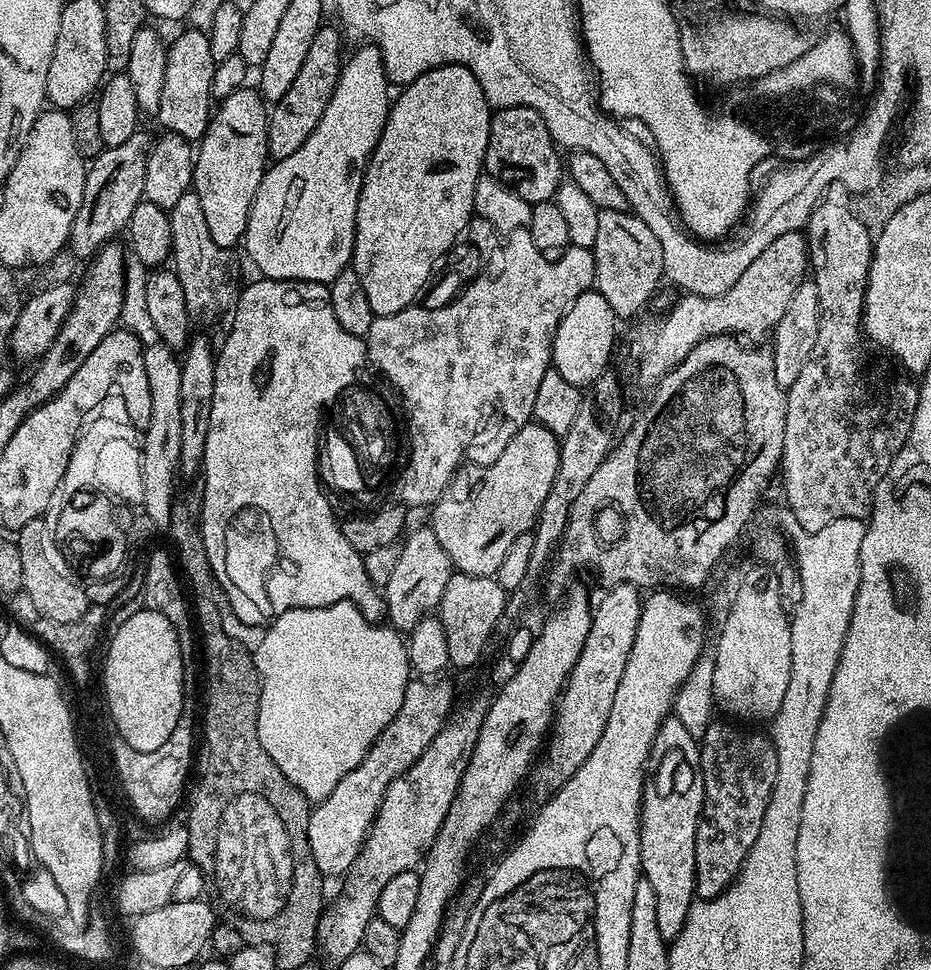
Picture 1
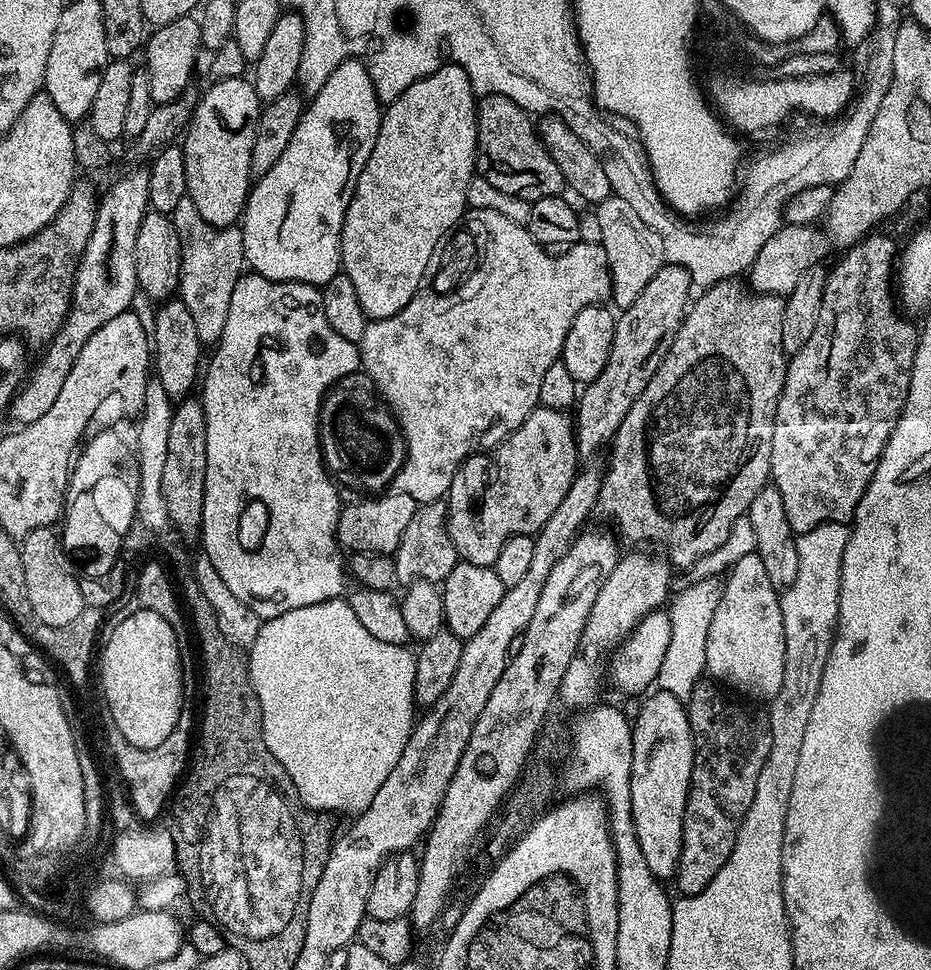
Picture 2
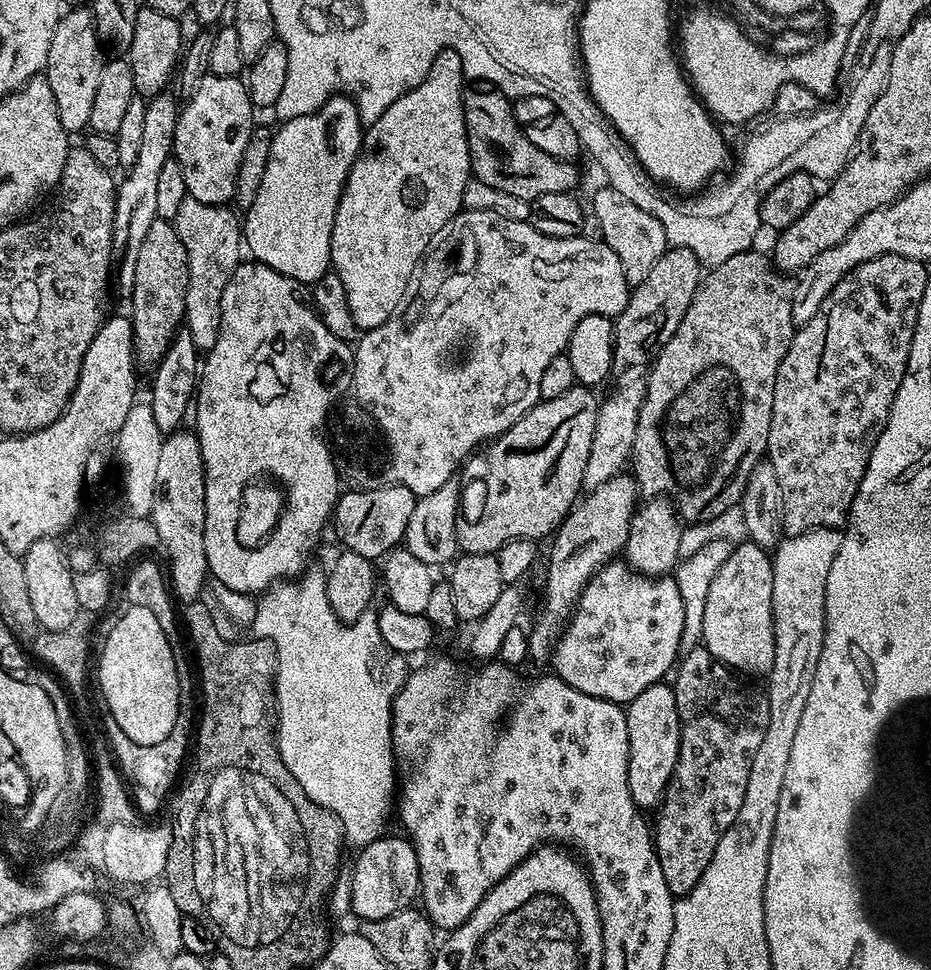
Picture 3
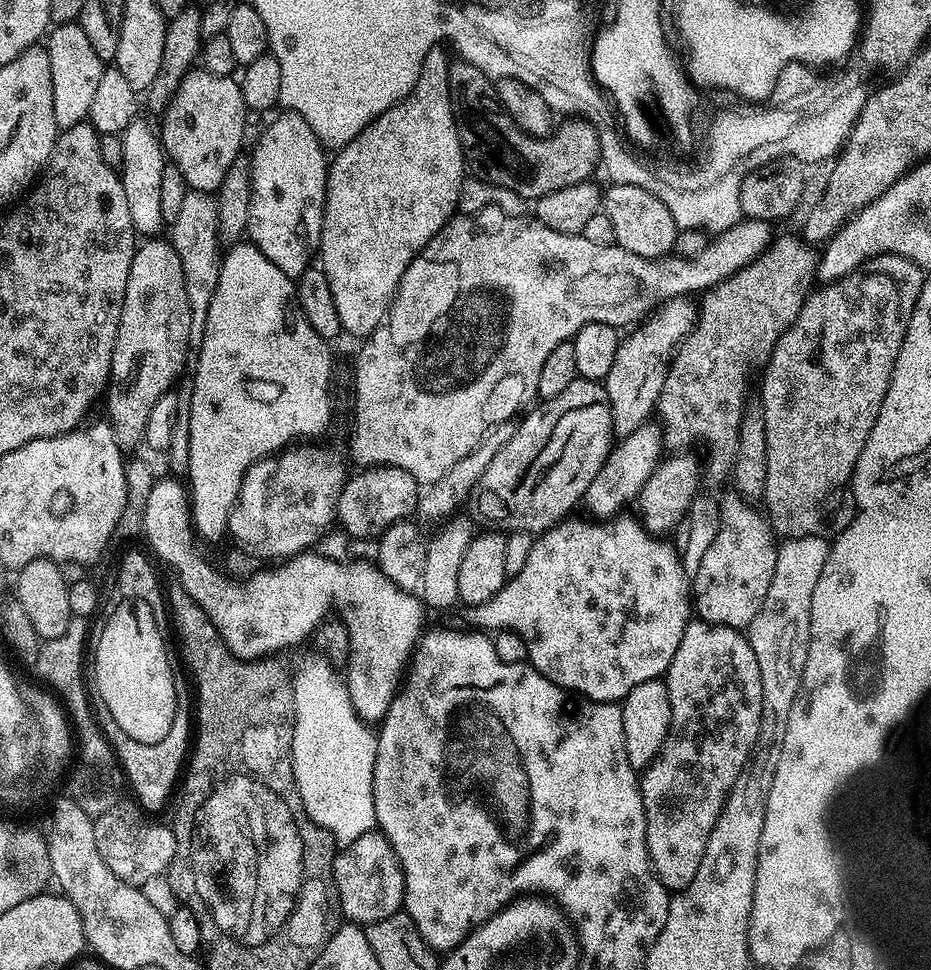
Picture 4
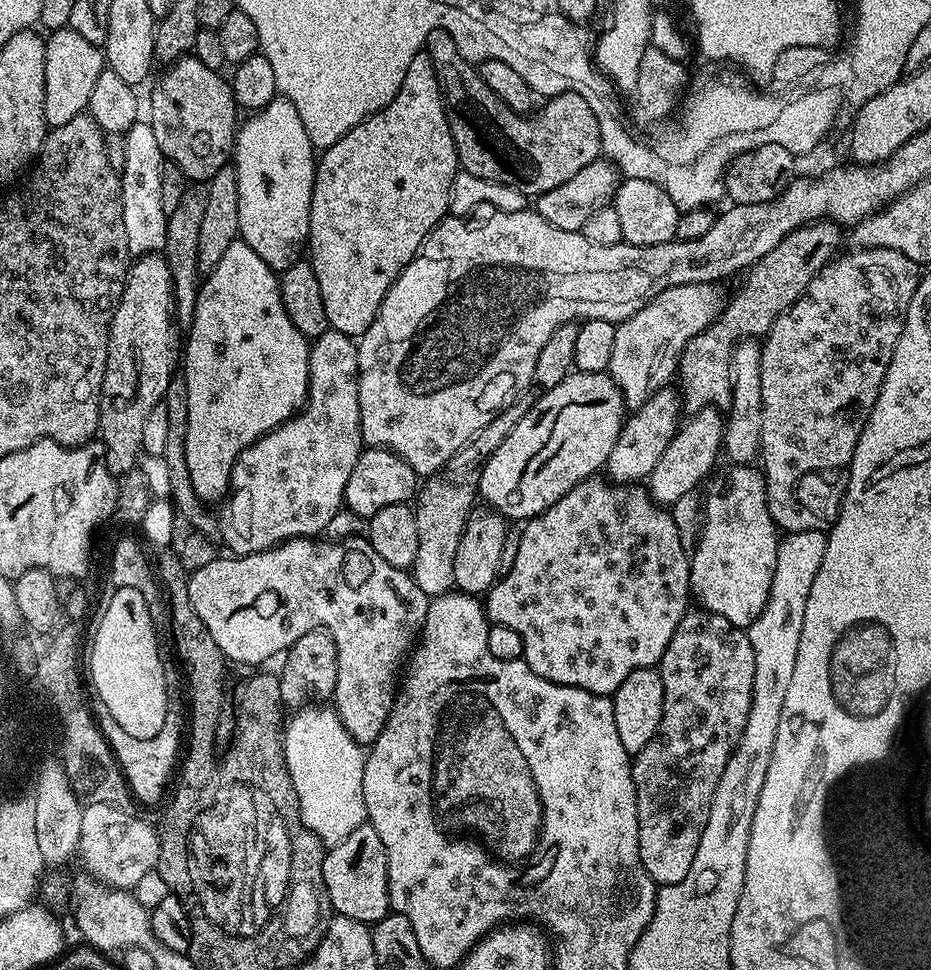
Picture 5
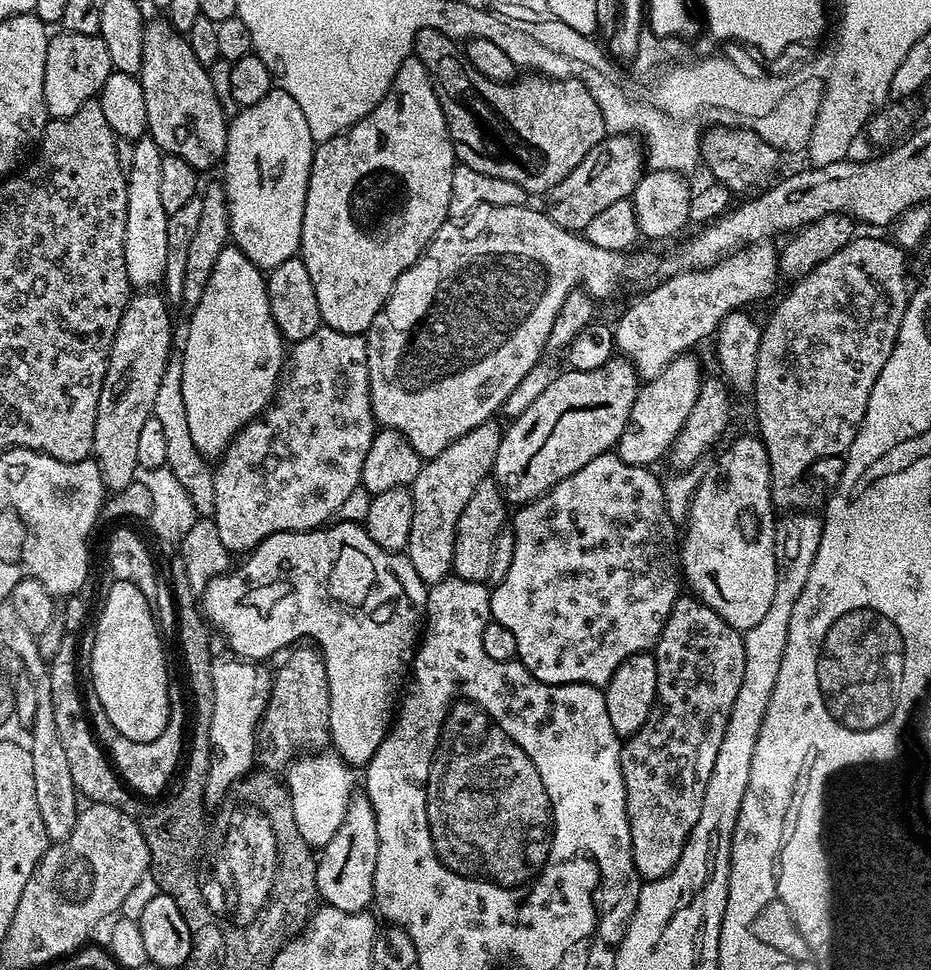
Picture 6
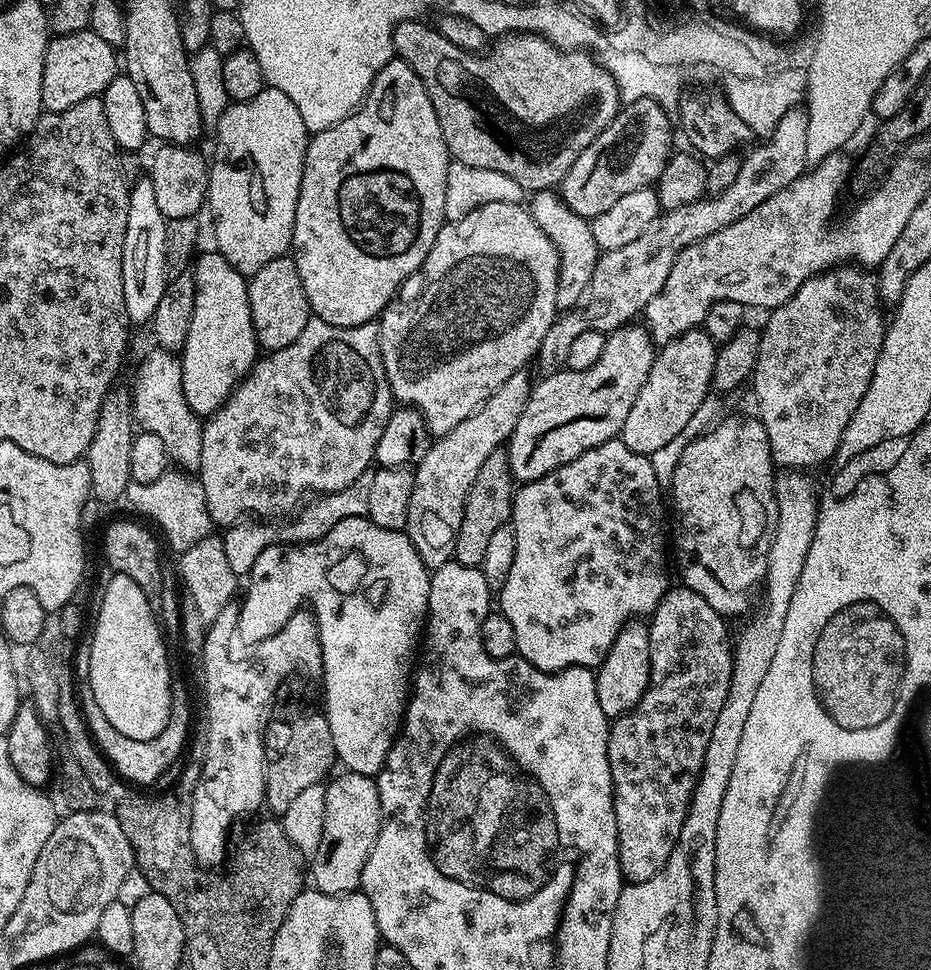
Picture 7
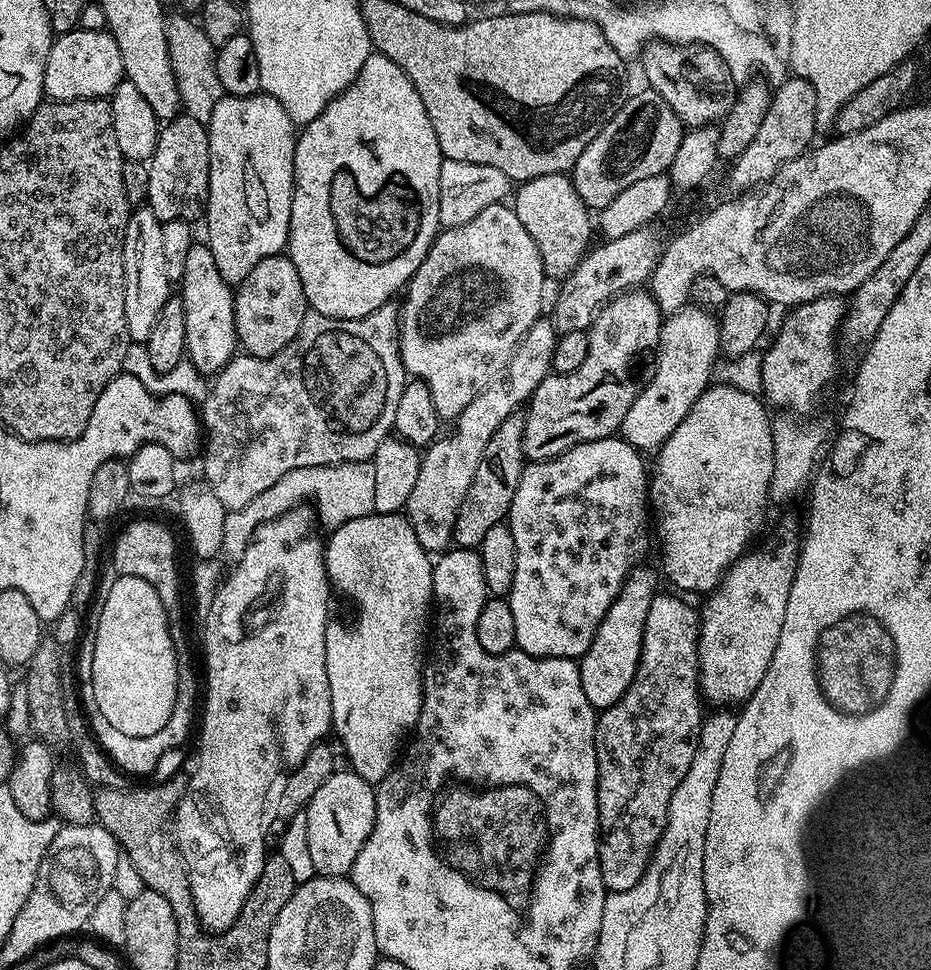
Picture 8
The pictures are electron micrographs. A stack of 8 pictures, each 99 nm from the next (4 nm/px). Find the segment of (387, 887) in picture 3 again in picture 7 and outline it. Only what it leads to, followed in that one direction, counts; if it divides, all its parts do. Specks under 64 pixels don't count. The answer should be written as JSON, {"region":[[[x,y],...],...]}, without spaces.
{"region":[[[347,770],[341,773],[333,775],[323,789],[326,818],[322,840],[318,854],[310,860],[310,880],[316,883],[315,891],[335,896],[359,889],[360,875],[380,829],[380,799],[375,779]]]}

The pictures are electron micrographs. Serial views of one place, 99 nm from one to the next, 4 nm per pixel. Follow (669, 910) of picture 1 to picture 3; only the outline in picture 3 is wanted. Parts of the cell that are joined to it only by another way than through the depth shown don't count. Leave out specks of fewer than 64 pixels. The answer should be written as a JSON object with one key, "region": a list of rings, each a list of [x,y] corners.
{"region":[[[651,684],[626,706],[628,731],[628,785],[637,808],[652,810],[664,799],[664,791],[674,774],[680,745],[680,715],[673,685]]]}

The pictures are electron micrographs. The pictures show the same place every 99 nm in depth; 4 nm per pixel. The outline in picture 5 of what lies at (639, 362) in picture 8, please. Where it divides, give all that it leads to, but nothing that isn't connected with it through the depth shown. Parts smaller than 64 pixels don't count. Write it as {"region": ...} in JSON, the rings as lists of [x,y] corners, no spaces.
{"region":[[[573,371],[558,386],[540,392],[526,418],[483,461],[479,499],[509,522],[527,522],[541,516],[562,494],[607,465],[625,419],[624,396],[607,372]]]}

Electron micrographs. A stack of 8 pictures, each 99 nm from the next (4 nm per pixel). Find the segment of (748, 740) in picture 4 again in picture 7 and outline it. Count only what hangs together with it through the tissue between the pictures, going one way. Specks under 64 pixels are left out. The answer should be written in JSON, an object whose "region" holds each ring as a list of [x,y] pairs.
{"region":[[[683,586],[669,587],[647,621],[650,634],[650,682],[646,694],[624,716],[611,721],[608,730],[608,761],[614,798],[614,818],[618,830],[618,862],[625,881],[630,884],[646,882],[666,866],[678,834],[682,834],[682,822],[688,813],[688,801],[696,789],[696,780],[706,758],[706,746],[710,746],[710,734],[726,694],[730,690],[734,644],[728,640],[725,617],[721,616],[702,594]]]}

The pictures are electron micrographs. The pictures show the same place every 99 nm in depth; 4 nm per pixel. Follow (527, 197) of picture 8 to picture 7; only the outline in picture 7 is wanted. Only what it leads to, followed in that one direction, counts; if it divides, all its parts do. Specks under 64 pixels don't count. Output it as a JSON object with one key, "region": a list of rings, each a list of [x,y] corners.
{"region":[[[559,191],[537,192],[531,200],[530,211],[534,222],[538,222],[542,234],[546,234],[546,238],[550,238],[550,242],[554,242],[558,250],[560,269],[556,307],[560,310],[572,310],[568,309],[572,307],[575,309],[585,299],[590,278],[594,278],[594,266],[600,261],[602,255],[600,247],[594,242],[591,223],[585,217],[574,214],[574,210],[566,206]]]}

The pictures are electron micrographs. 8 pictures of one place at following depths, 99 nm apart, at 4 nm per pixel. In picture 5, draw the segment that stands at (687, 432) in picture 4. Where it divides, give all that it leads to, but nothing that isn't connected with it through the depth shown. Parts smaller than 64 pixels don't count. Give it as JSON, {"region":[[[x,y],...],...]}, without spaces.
{"region":[[[825,218],[817,220],[805,227],[802,234],[791,232],[770,250],[757,264],[747,269],[743,277],[744,285],[731,297],[727,297],[726,303],[720,309],[720,314],[710,327],[702,330],[694,338],[688,340],[688,345],[684,348],[684,353],[680,356],[678,365],[678,391],[682,397],[682,408],[685,413],[691,414],[703,408],[717,407],[721,410],[727,409],[732,397],[732,352],[741,340],[753,338],[763,338],[768,335],[768,331],[774,326],[776,319],[794,302],[798,302],[800,295],[810,286],[810,282],[820,272],[829,267],[832,255],[840,246],[841,225]]]}

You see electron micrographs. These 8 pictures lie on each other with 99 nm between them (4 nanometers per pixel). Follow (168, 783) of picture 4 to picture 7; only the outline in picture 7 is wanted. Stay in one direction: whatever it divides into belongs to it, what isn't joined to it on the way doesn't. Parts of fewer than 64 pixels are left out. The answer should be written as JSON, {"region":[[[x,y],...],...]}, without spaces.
{"region":[[[180,678],[173,679],[172,682],[172,713],[158,738],[153,740],[127,740],[110,722],[106,722],[106,714],[102,714],[102,709],[98,702],[94,702],[94,694],[86,682],[75,685],[74,691],[80,701],[80,711],[84,713],[84,721],[88,723],[88,730],[96,741],[97,748],[100,749],[105,760],[111,765],[116,775],[129,785],[152,784],[159,776],[164,776],[172,768],[172,763],[185,755],[184,743],[188,740],[188,719],[192,712],[188,709],[188,684]]]}

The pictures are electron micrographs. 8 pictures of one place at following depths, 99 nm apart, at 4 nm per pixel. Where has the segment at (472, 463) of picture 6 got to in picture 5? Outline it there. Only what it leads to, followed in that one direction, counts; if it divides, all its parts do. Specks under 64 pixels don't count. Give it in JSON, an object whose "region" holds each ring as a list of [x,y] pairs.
{"region":[[[432,478],[428,484],[419,489],[418,501],[420,505],[415,505],[414,511],[418,522],[418,554],[416,561],[412,563],[410,575],[415,580],[416,585],[426,593],[428,597],[443,596],[446,592],[453,591],[454,585],[454,554],[458,554],[458,542],[462,542],[462,530],[466,530],[468,516],[474,511],[474,505],[478,500],[478,488],[475,483],[455,484],[452,480],[440,480]]]}

